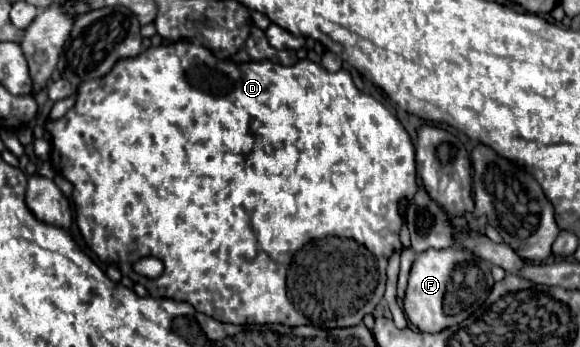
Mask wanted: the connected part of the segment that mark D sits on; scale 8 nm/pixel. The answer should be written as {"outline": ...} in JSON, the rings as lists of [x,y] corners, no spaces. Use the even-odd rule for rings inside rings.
{"outline":[[[188,41],[166,43],[150,47],[134,59],[122,59],[122,63],[116,63],[108,75],[82,83],[82,87],[78,87],[76,105],[62,119],[54,123],[48,121],[46,127],[52,135],[50,161],[54,169],[74,185],[72,199],[76,205],[76,221],[86,245],[102,263],[116,263],[122,275],[128,275],[134,283],[142,283],[152,297],[188,301],[196,311],[202,311],[222,323],[286,323],[290,327],[314,325],[322,329],[354,327],[362,323],[362,317],[372,313],[384,297],[388,259],[394,251],[402,249],[400,229],[406,219],[400,215],[400,203],[404,199],[412,201],[418,191],[414,145],[404,125],[380,101],[356,89],[348,71],[342,69],[330,73],[308,59],[290,67],[272,61],[232,63],[216,59],[202,45],[192,45]],[[298,249],[300,267],[294,267]],[[142,257],[158,257],[164,263],[162,275],[146,279],[144,275],[132,273],[132,263]]]}

